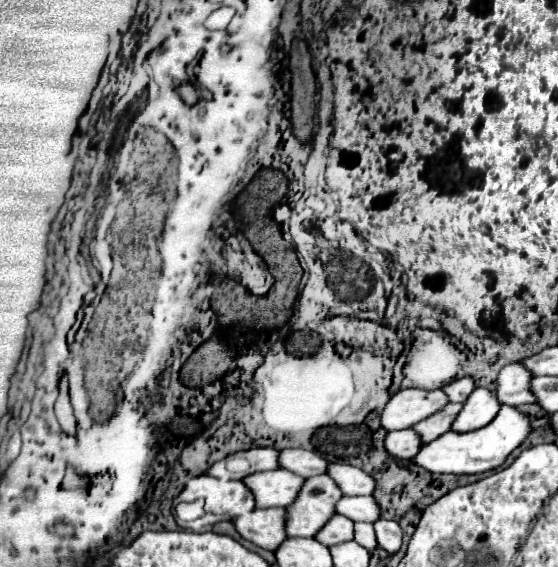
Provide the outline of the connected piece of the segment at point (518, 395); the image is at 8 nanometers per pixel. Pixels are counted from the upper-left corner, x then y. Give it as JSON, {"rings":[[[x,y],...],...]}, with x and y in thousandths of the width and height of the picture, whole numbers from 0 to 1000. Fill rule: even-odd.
{"rings":[[[932,638],[910,642],[900,649],[892,663],[892,688],[900,713],[914,716],[935,716],[935,713],[957,713],[961,698],[953,691],[953,667],[957,660]]]}

